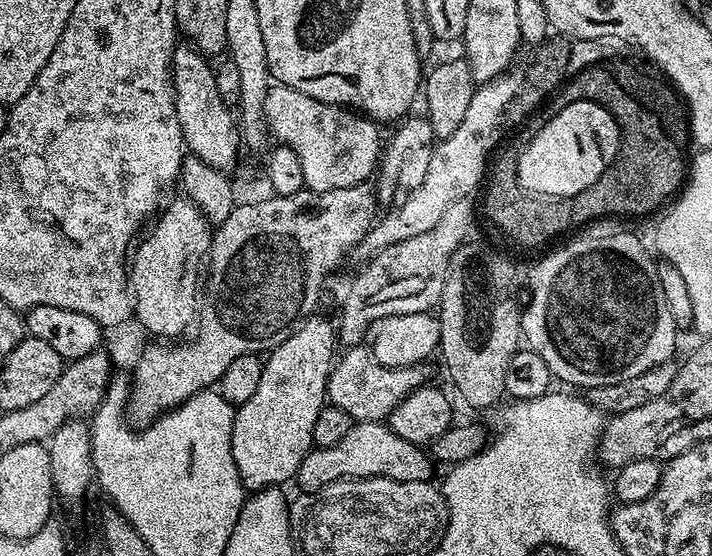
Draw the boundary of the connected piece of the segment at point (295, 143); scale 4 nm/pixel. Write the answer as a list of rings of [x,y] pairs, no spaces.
[[[273,83],[268,89],[264,117],[271,139],[290,146],[290,150],[294,150],[294,154],[298,154],[298,158],[301,159],[305,189],[313,192],[346,190],[350,186],[358,186],[373,179],[382,155],[382,140],[380,144],[377,121],[339,104],[318,102],[290,86],[278,83]]]

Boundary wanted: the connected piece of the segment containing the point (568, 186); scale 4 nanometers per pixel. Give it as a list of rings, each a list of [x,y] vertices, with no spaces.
[[[592,100],[565,103],[515,157],[516,177],[525,192],[538,196],[573,196],[586,190],[620,155],[621,131],[618,122],[602,104]]]

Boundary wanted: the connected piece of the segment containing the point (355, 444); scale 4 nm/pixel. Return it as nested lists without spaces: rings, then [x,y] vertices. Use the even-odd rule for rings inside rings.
[[[365,420],[351,425],[353,428],[341,440],[328,444],[325,448],[313,447],[306,454],[302,466],[298,466],[294,477],[305,494],[311,494],[330,486],[339,480],[365,480],[371,476],[381,476],[396,480],[396,440],[398,434],[387,423],[378,420]]]

